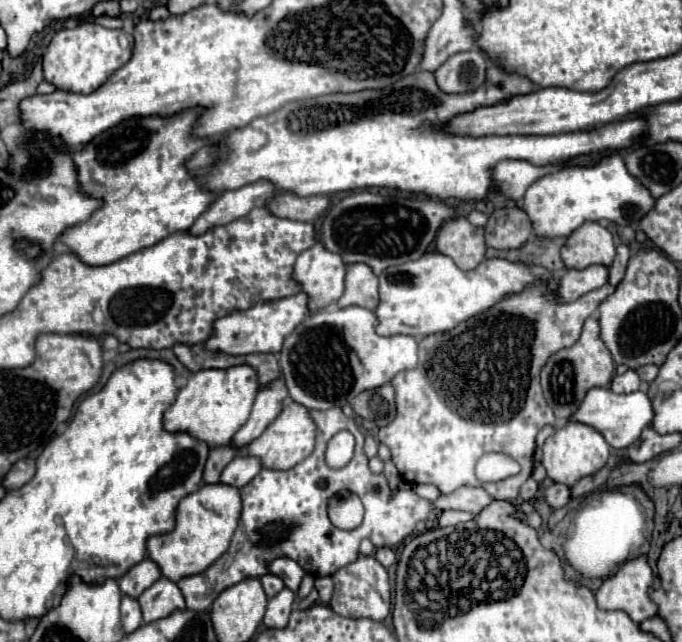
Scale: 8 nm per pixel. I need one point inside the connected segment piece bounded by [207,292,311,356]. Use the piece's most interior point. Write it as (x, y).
(264, 329)

